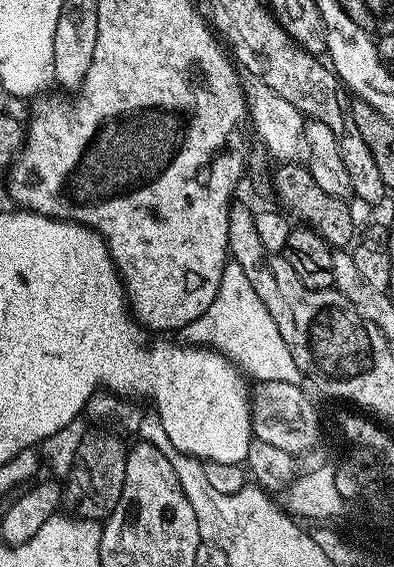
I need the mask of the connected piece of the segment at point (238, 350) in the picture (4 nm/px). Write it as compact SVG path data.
M243 262L224 264L222 281L214 301L210 301L210 309L206 309L202 317L186 324L182 335L191 344L209 345L224 352L245 372L250 371L256 379L264 379L265 384L288 382L300 385L305 382L286 341L282 341L282 333L278 333L278 325L274 325L274 317L270 317L270 309L266 309L266 305L262 305L262 297L254 293L254 285L250 285L250 277L246 277Z

